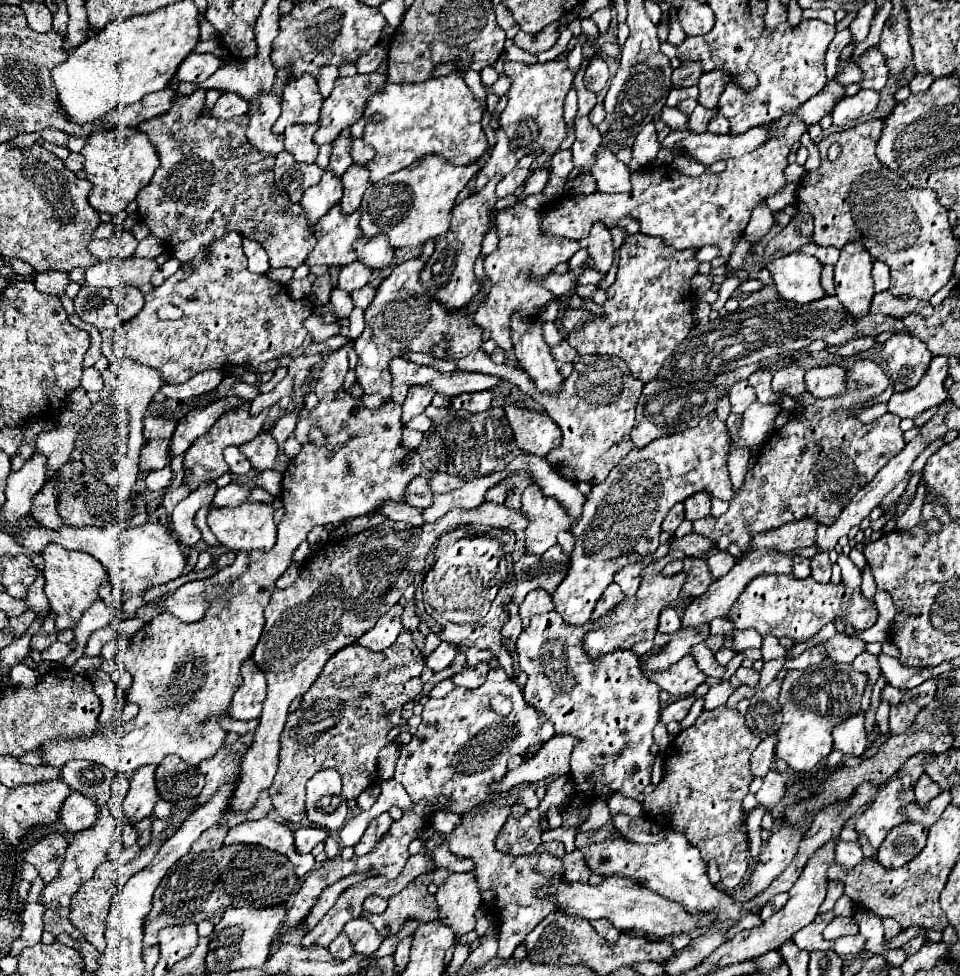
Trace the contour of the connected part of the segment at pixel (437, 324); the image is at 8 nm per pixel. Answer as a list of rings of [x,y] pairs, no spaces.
[[[410,259],[410,261],[396,265],[394,271],[380,283],[372,305],[364,313],[366,315],[366,329],[354,341],[354,345],[356,345],[354,349],[356,349],[356,355],[358,355],[358,365],[356,365],[354,371],[356,371],[356,377],[358,377],[358,385],[364,389],[366,395],[380,395],[384,399],[392,397],[392,375],[388,371],[388,363],[390,363],[390,359],[398,357],[398,351],[402,351],[402,349],[430,353],[432,345],[448,339],[450,341],[450,357],[460,359],[460,357],[468,355],[470,351],[480,349],[480,345],[482,345],[482,337],[480,337],[482,329],[478,325],[474,325],[472,319],[464,317],[464,309],[462,309],[462,313],[448,315],[448,311],[444,307],[436,305],[436,301],[430,301],[430,297],[424,293],[424,287],[418,281],[422,267],[424,267],[424,263],[420,259]]]

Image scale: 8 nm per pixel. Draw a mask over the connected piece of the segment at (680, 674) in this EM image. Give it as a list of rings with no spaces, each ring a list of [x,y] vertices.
[[[692,655],[682,657],[678,663],[674,663],[670,669],[666,671],[656,671],[656,673],[646,673],[648,679],[652,679],[656,675],[656,683],[660,685],[660,689],[668,691],[674,697],[684,697],[694,693],[694,689],[706,681],[706,675],[698,669],[696,661],[692,659]]]

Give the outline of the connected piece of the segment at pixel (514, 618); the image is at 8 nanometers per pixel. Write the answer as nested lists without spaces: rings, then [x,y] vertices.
[[[510,613],[510,619],[508,619],[508,623],[502,627],[502,639],[508,639],[510,643],[516,643],[516,639],[518,639],[518,635],[520,635],[520,617],[516,615],[516,613]]]

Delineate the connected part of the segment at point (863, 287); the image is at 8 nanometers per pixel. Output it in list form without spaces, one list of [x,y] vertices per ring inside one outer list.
[[[848,243],[840,251],[834,271],[834,287],[838,301],[854,315],[854,319],[868,315],[874,297],[872,257],[860,243]]]

